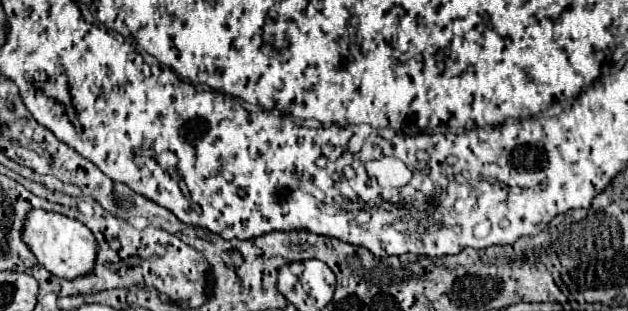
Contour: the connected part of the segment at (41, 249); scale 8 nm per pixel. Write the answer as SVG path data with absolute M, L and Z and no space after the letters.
M31 209L25 215L21 239L33 251L37 261L57 277L75 279L79 275L87 275L93 269L95 253L97 253L97 241L93 237L93 233L77 219L65 217L65 215L55 213L55 211Z

